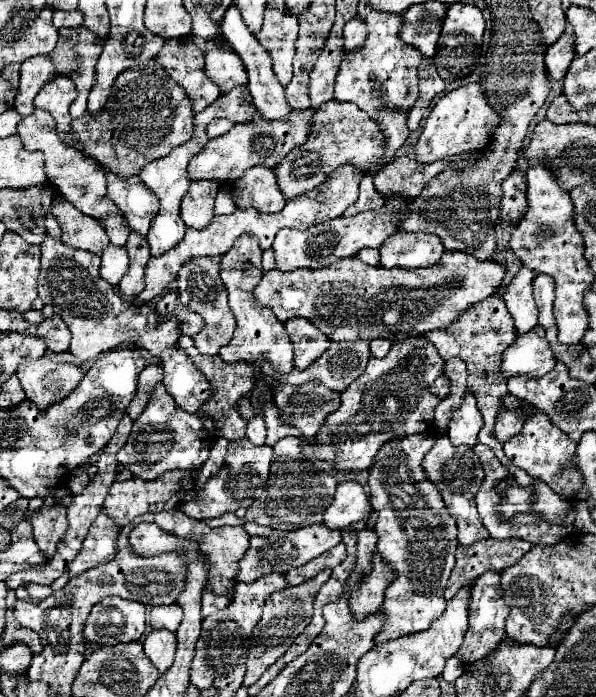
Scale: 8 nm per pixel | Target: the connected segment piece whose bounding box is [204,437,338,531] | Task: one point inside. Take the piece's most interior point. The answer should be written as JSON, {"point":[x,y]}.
{"point":[296,494]}

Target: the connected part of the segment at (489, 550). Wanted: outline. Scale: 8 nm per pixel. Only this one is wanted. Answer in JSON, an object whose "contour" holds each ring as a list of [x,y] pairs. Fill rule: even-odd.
{"contour":[[[482,539],[472,545],[458,545],[456,565],[444,589],[444,597],[450,599],[456,591],[472,585],[474,579],[486,571],[502,571],[512,567],[530,551],[530,543],[524,539]]]}

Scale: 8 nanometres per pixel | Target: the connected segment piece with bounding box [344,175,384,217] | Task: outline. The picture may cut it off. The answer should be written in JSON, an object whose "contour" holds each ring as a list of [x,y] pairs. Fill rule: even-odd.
{"contour":[[[366,175],[360,183],[360,195],[358,195],[358,201],[354,205],[350,205],[346,211],[344,211],[344,217],[350,217],[350,215],[358,215],[362,211],[368,211],[368,209],[378,209],[382,207],[382,195],[378,195],[378,191],[374,189],[374,183],[372,183],[372,175]]]}

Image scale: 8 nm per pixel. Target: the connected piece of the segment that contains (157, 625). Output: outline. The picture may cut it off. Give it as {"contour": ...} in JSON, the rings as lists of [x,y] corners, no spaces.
{"contour":[[[158,605],[150,611],[150,627],[152,629],[168,629],[176,631],[182,621],[180,605]]]}

